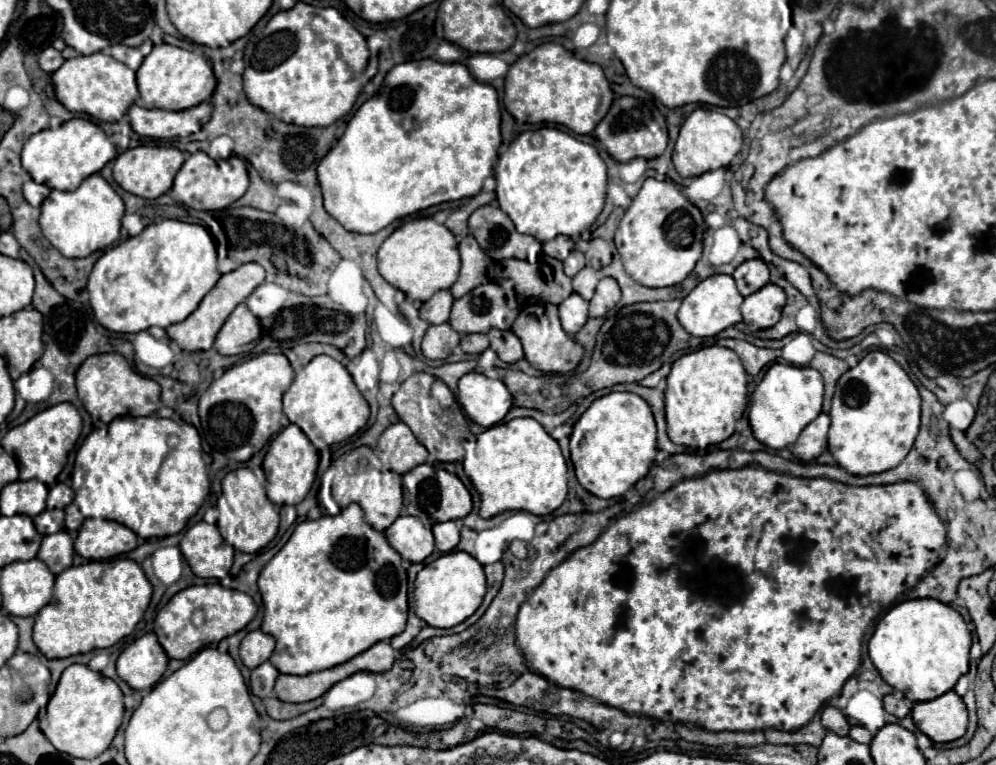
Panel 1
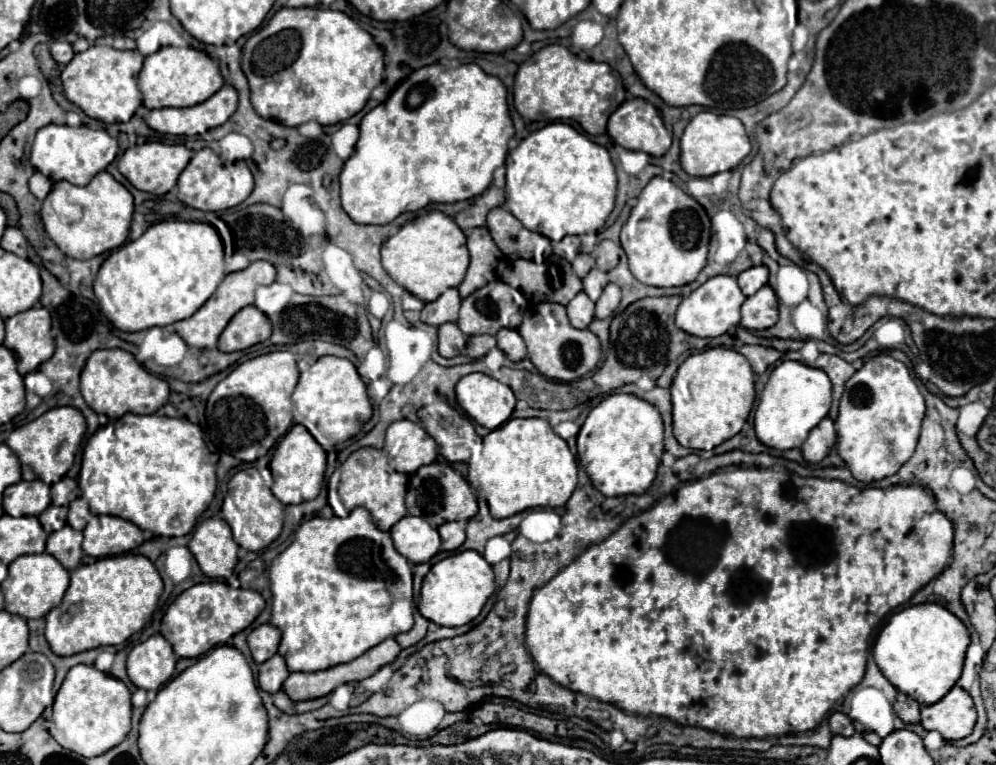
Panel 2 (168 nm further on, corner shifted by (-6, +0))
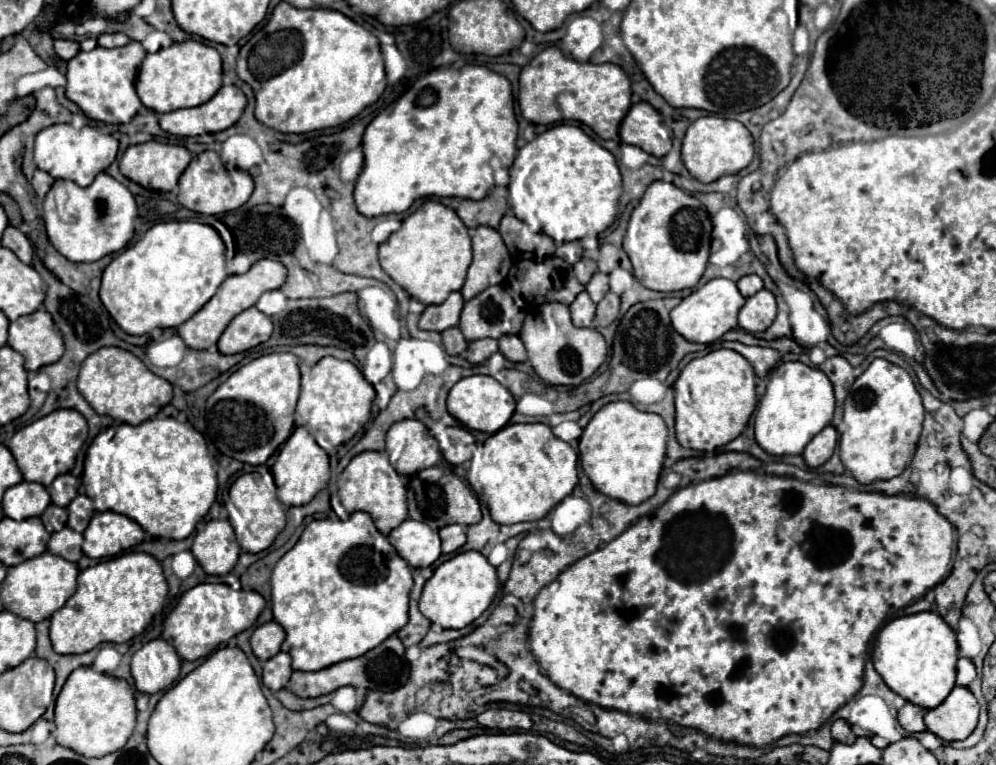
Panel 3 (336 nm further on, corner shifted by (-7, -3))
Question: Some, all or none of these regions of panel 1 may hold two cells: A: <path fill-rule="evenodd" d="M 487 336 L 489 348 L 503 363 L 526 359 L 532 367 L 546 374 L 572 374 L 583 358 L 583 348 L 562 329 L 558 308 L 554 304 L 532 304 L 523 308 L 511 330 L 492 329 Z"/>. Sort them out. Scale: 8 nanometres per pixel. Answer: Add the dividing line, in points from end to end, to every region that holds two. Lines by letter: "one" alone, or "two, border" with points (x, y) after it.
A: two, border (511, 329), (521, 343), (524, 358)

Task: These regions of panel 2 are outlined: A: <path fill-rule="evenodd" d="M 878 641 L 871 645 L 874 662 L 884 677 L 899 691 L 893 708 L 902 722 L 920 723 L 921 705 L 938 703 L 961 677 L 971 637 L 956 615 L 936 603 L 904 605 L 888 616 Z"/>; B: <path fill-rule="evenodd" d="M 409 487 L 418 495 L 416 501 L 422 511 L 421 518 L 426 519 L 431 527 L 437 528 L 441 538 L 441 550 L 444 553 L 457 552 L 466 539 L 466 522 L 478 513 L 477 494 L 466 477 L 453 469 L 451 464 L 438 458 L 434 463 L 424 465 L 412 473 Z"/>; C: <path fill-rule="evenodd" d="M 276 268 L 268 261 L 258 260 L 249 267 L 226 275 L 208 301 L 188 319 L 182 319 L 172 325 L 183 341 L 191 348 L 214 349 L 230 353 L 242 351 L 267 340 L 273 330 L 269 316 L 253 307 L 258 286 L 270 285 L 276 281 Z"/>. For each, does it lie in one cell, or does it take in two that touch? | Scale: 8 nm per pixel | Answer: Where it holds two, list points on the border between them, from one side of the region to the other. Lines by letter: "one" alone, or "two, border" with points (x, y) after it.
A: two, border (899, 693), (907, 694), (921, 704)
B: two, border (465, 522), (447, 521), (437, 528)
C: two, border (252, 305), (244, 306), (227, 323), (217, 339), (217, 347)

